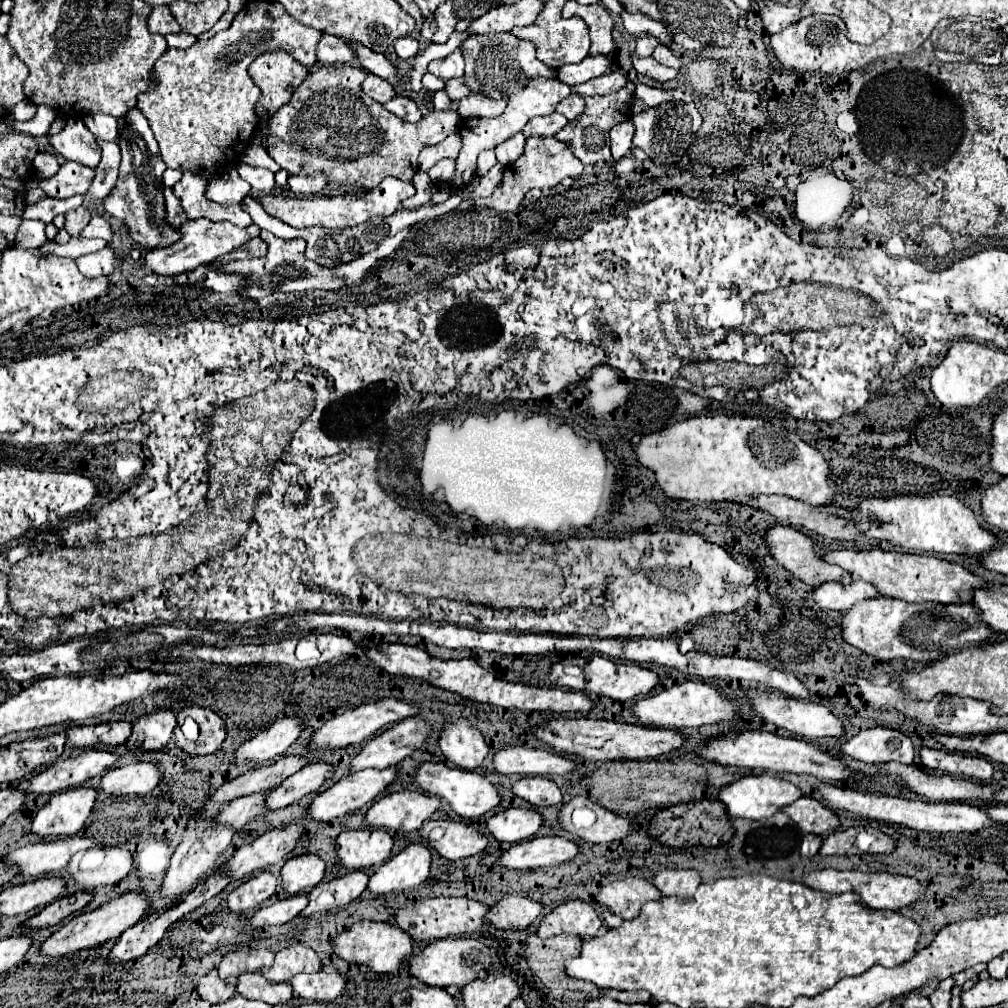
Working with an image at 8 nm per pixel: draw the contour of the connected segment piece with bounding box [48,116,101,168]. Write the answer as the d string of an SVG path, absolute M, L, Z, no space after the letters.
M70 116L66 128L56 136L48 136L48 142L54 148L54 152L78 164L96 168L100 162L101 150L92 132L84 126L84 122L78 116Z

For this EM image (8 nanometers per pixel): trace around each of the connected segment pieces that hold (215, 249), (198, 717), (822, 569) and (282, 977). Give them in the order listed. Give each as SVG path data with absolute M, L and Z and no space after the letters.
M186 220L180 228L182 238L180 242L172 244L170 248L158 248L158 250L150 250L144 256L144 266L150 268L150 272L154 274L162 274L162 276L176 276L176 274L184 274L190 272L194 268L198 268L200 264L212 262L224 254L234 252L236 248L240 248L244 242L248 242L250 238L256 238L260 234L260 228L256 224L248 226L248 228L238 228L230 222L210 222L210 220Z
M186 706L182 708L182 716L180 718L194 718L196 724L200 726L200 736L196 742L186 742L180 728L174 730L176 734L176 742L178 746L188 752L188 754L212 754L216 750L220 750L224 738L226 738L226 728L224 728L224 720L212 712L210 708L200 708L200 706Z
M774 526L774 528L766 530L764 542L768 544L768 550L770 550L772 558L774 558L780 566L784 566L794 578L806 582L808 586L814 586L814 588L816 588L816 586L820 586L820 584L824 584L824 582L830 582L830 580L834 580L834 582L850 582L848 572L844 572L840 566L826 564L826 562L818 556L818 548L814 546L814 542L812 542L808 536L804 536L802 532L794 530L794 528Z
M294 944L276 952L274 964L270 968L264 968L262 976L268 978L270 982L288 982L294 974L318 970L320 958L316 956L316 952L304 944Z

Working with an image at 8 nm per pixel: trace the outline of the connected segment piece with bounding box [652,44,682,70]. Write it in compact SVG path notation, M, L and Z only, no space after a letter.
M660 44L656 50L654 50L652 58L654 58L654 60L658 60L660 64L668 66L668 68L676 68L676 70L678 70L678 68L682 66L682 62L680 62L680 60L678 60L678 58L672 54L672 50L670 50L668 46L662 46L662 44Z

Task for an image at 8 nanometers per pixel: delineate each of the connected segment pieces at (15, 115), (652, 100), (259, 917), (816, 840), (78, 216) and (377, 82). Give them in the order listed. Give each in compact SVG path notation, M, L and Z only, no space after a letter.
M22 100L22 102L17 103L16 106L10 110L10 116L12 116L12 119L15 121L32 120L35 114L36 106L34 106L34 103L30 102L30 100Z
M638 84L636 86L636 94L644 100L644 104L650 108L650 106L658 106L662 102L670 102L674 100L674 90L662 90L662 88L652 88L652 86L644 86L644 84Z
M296 894L296 896L282 898L282 900L274 900L272 906L264 906L264 908L256 910L250 924L260 926L260 928L274 926L274 924L286 924L294 916L298 916L306 908L306 904L308 904L306 894Z
M806 834L806 836L804 836L804 840L802 840L802 846L800 846L800 854L802 854L802 856L812 858L812 856L816 856L816 854L818 854L820 846L822 846L822 836Z
M80 206L75 210L70 210L65 214L64 230L70 234L70 236L78 236L80 230L90 222L90 210L86 206Z
M368 72L366 80L362 84L362 90L364 90L364 94L368 94L372 100L376 100L380 104L384 104L384 102L388 102L388 100L392 100L396 96L392 84L388 84L386 80L382 80L378 76L372 76L370 72Z

